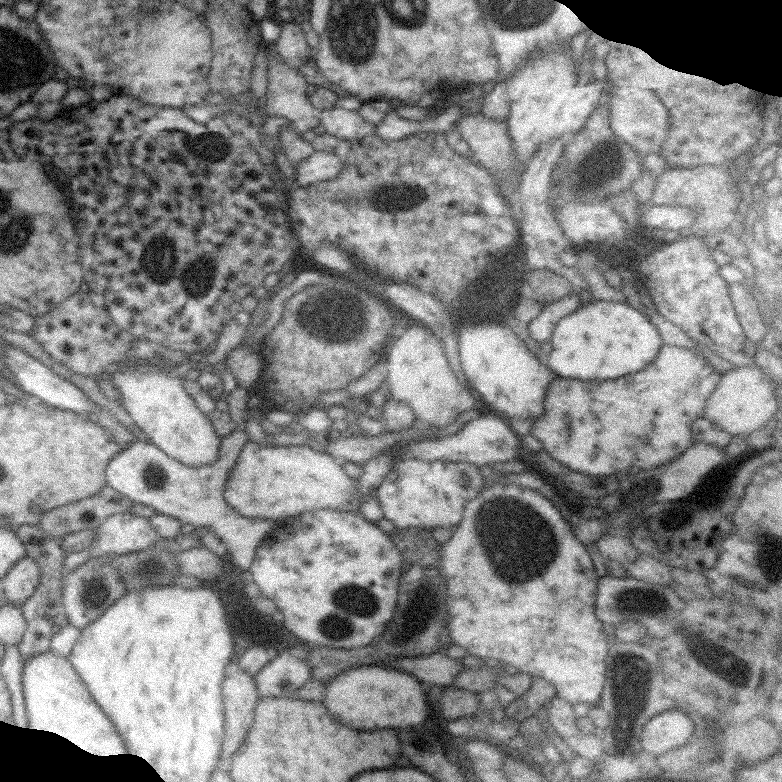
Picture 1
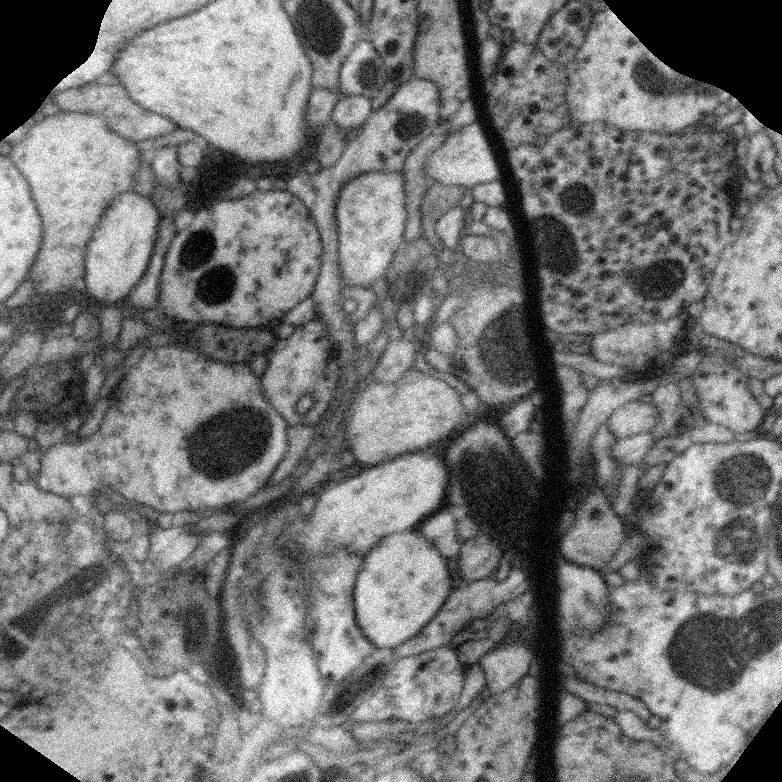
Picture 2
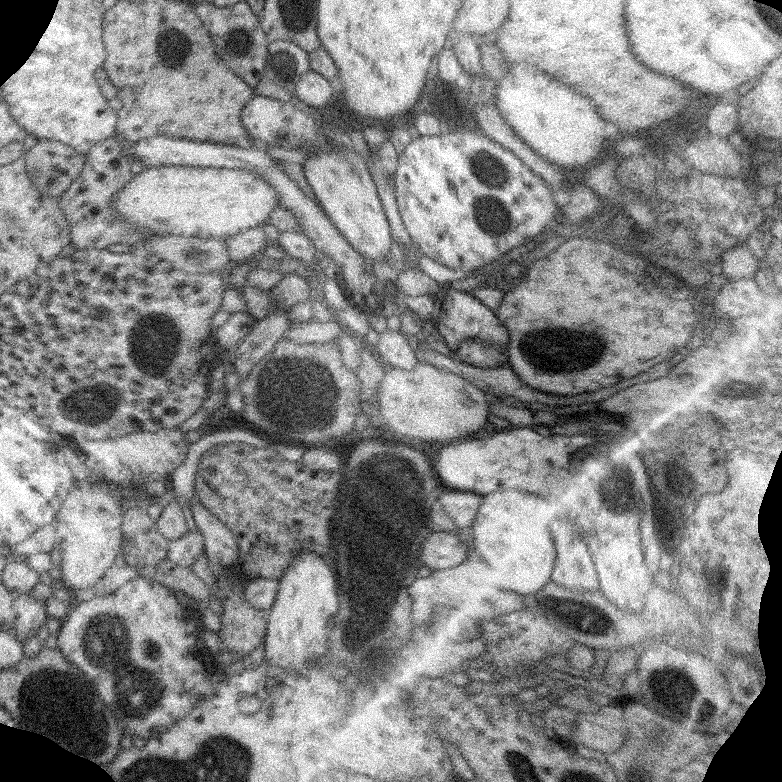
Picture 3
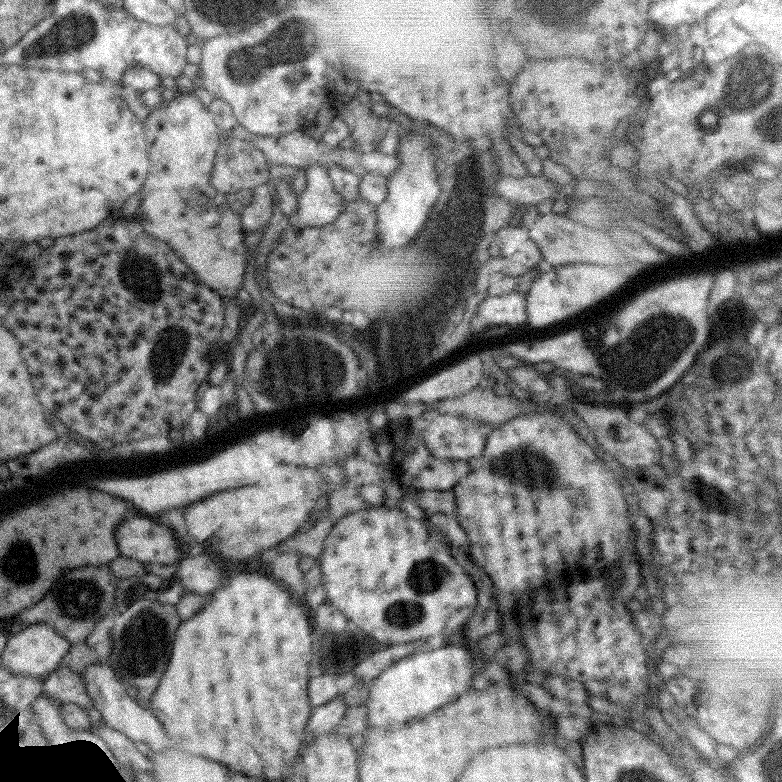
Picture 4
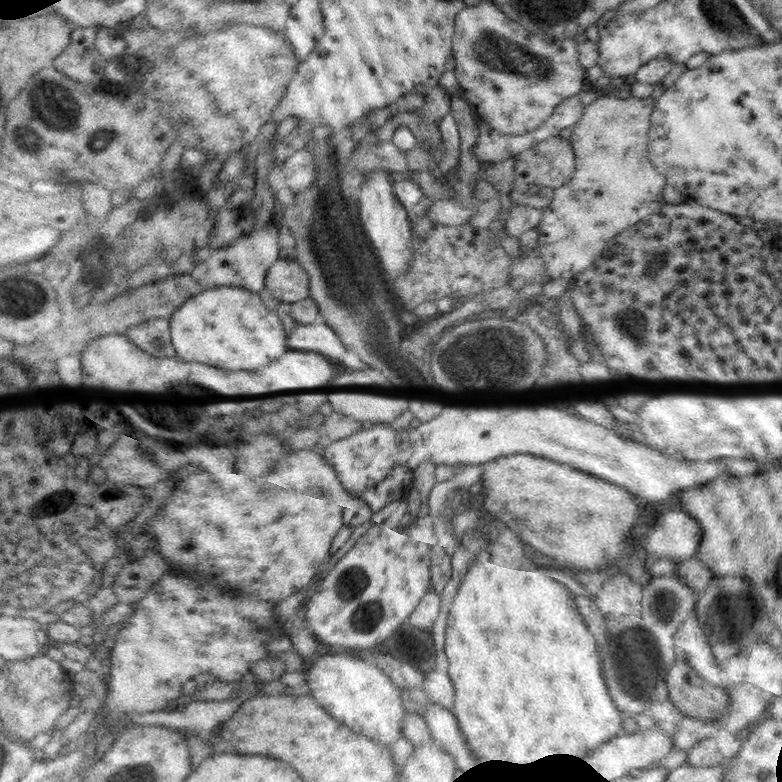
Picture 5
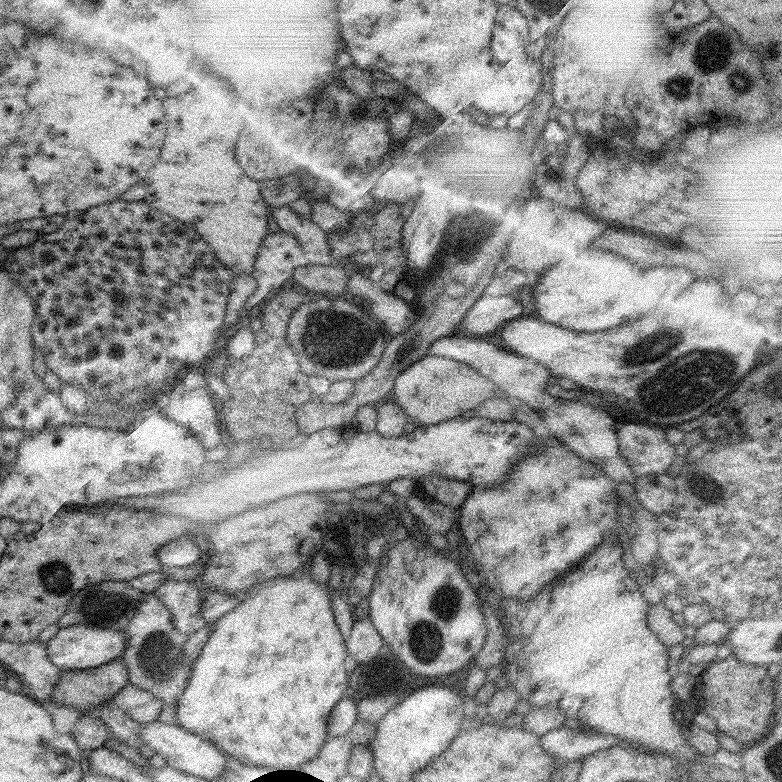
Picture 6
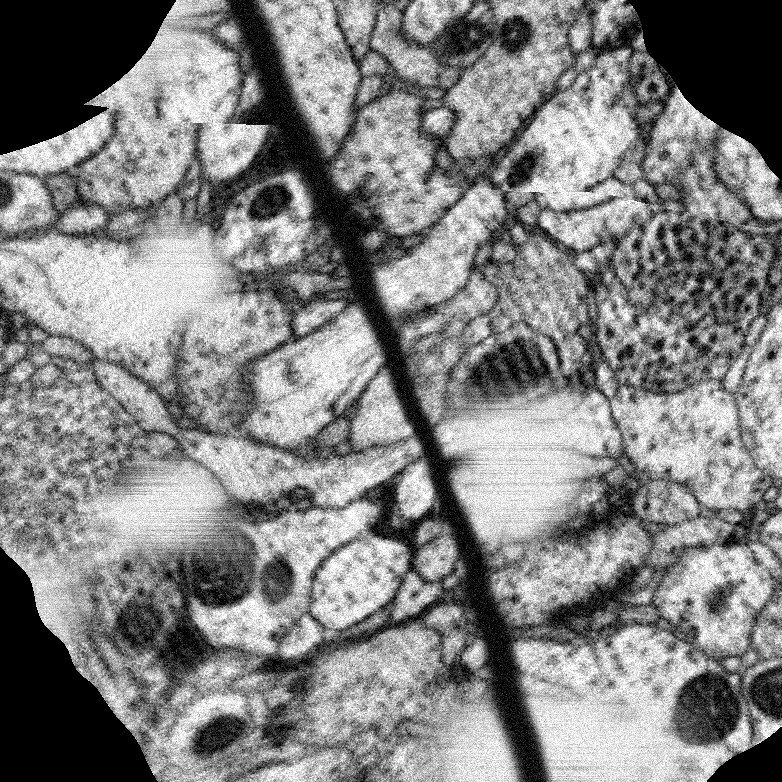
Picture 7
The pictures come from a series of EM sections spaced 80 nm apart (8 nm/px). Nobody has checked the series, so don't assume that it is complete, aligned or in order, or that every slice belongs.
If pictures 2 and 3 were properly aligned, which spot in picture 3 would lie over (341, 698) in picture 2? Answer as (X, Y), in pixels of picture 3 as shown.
(592, 617)

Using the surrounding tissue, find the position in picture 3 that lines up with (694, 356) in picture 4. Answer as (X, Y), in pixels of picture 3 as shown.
(650, 487)

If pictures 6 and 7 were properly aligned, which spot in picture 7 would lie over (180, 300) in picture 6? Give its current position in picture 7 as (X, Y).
(636, 327)

